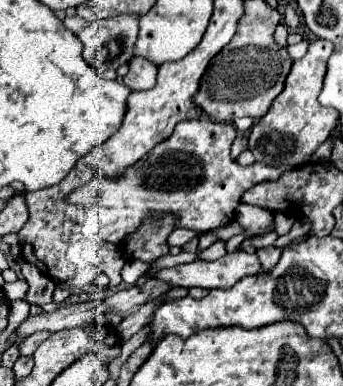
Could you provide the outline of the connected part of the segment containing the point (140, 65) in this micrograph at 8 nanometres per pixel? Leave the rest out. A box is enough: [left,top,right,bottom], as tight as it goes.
[123,57,157,91]

